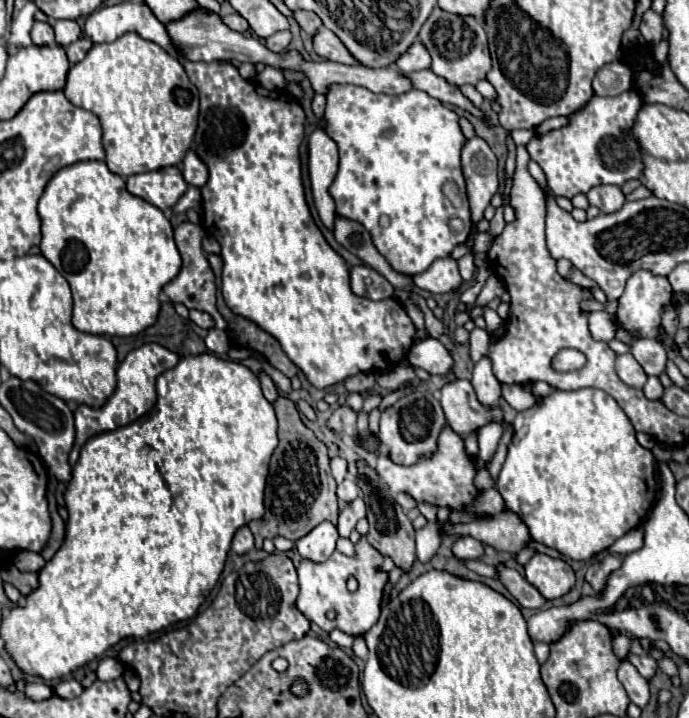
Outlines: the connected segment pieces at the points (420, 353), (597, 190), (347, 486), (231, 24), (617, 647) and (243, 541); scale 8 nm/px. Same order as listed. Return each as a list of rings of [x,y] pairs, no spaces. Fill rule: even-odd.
[[[433,337],[417,343],[409,353],[409,363],[425,369],[429,375],[449,375],[453,371],[453,357]]]
[[[597,185],[587,193],[587,199],[591,205],[599,207],[601,213],[619,211],[625,205],[625,195],[621,187],[615,185]]]
[[[347,477],[347,479],[337,487],[337,497],[339,497],[341,501],[345,501],[345,503],[351,503],[353,499],[359,497],[359,487],[357,487],[357,483],[355,483],[353,477]]]
[[[225,15],[225,17],[221,17],[221,21],[229,27],[229,29],[235,29],[235,31],[239,31],[239,33],[243,33],[243,31],[247,31],[249,29],[249,23],[241,17],[241,15]]]
[[[613,633],[613,651],[617,655],[617,659],[625,659],[627,651],[629,651],[629,637],[627,635],[621,635],[621,633]]]
[[[241,527],[235,537],[233,537],[233,545],[231,545],[231,551],[235,555],[245,555],[253,549],[253,535],[249,531],[249,527]]]

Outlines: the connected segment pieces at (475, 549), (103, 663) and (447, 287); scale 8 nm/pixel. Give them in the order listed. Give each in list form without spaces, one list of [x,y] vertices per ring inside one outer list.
[[[457,537],[453,545],[453,555],[459,561],[477,561],[485,555],[485,549],[483,549],[483,543],[473,537]]]
[[[103,657],[103,659],[99,661],[99,667],[97,667],[97,677],[99,677],[101,681],[111,681],[111,679],[121,677],[121,669],[123,669],[121,661],[111,659],[111,657]]]
[[[451,257],[433,261],[433,265],[427,271],[413,277],[413,283],[419,289],[435,293],[435,295],[437,293],[449,293],[449,291],[453,291],[461,285],[461,275],[457,271],[457,261],[453,261]]]

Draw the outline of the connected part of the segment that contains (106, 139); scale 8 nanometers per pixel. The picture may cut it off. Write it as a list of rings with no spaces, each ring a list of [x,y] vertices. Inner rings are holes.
[[[125,33],[113,43],[95,43],[85,59],[69,69],[63,91],[75,107],[83,107],[99,117],[103,127],[103,145],[107,151],[105,163],[121,177],[177,165],[183,161],[193,143],[199,115],[197,87],[189,81],[183,65],[175,57],[171,57],[157,43],[139,37],[137,33]]]

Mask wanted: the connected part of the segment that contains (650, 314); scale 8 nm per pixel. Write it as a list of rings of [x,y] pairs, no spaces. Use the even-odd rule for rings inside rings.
[[[635,271],[625,287],[625,293],[619,299],[617,319],[625,329],[637,331],[637,337],[657,337],[657,327],[661,323],[661,305],[671,301],[673,289],[667,277],[653,277],[649,271]]]

